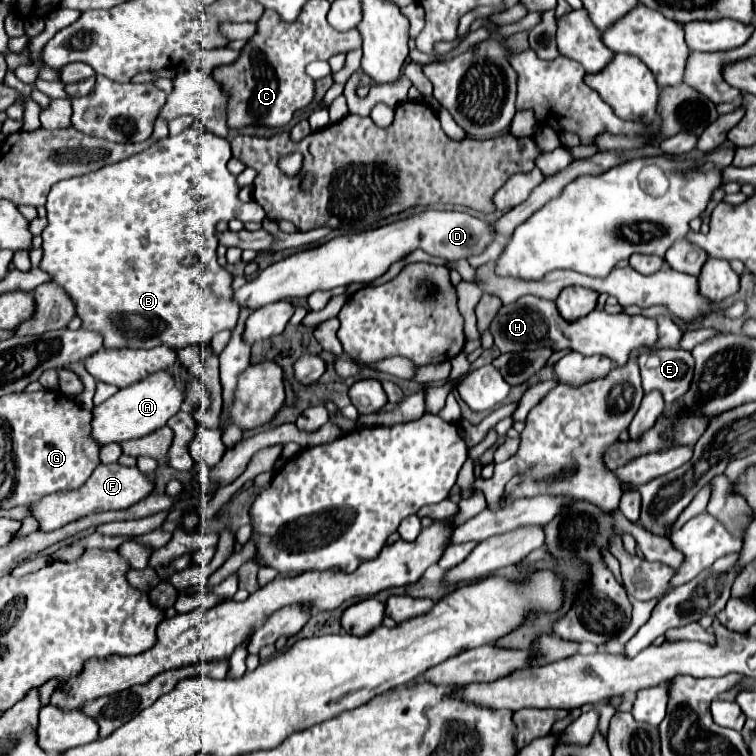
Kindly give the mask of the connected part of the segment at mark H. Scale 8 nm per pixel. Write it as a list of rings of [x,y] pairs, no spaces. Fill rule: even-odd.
[[[525,295],[511,305],[501,305],[501,309],[497,311],[497,315],[489,325],[489,331],[493,335],[495,347],[501,353],[515,353],[521,349],[539,349],[549,345],[553,351],[571,349],[583,355],[605,355],[613,359],[619,367],[623,367],[629,361],[629,353],[633,349],[643,345],[653,349],[657,341],[655,319],[647,319],[643,315],[627,315],[627,313],[611,315],[603,309],[595,309],[587,317],[581,317],[577,321],[565,321],[557,313],[553,301],[545,301],[535,295]]]

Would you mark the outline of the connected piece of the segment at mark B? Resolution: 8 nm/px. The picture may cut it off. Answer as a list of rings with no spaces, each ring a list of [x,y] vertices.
[[[195,121],[183,133],[179,133],[175,137],[169,135],[169,137],[153,143],[143,153],[137,153],[137,155],[133,155],[129,159],[123,159],[119,163],[105,165],[97,171],[91,171],[91,173],[85,173],[81,177],[73,177],[73,179],[67,179],[67,181],[59,181],[57,185],[53,185],[53,189],[47,197],[47,205],[45,205],[49,225],[41,235],[43,237],[43,251],[45,251],[43,261],[41,261],[41,269],[51,273],[53,281],[57,285],[61,285],[71,295],[71,299],[77,305],[77,315],[83,319],[83,329],[101,333],[103,335],[103,345],[107,349],[119,349],[119,347],[153,349],[157,345],[167,345],[171,349],[181,349],[181,347],[187,347],[187,345],[207,345],[217,331],[231,329],[237,323],[239,305],[233,301],[233,287],[231,287],[233,275],[217,263],[215,225],[217,225],[217,221],[231,221],[231,219],[263,221],[265,213],[255,201],[241,203],[237,199],[239,187],[235,183],[235,175],[231,175],[229,169],[227,169],[229,159],[231,159],[229,141],[209,133],[209,129],[205,129],[205,125],[201,125],[201,121]]]

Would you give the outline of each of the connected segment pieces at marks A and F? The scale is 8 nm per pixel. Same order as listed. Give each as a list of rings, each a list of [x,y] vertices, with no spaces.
[[[173,371],[153,373],[143,381],[137,381],[125,389],[119,389],[105,403],[97,405],[93,409],[91,435],[93,435],[93,439],[99,441],[99,445],[145,437],[157,429],[161,429],[173,415],[177,415],[181,411],[181,405],[185,401],[185,391],[187,391],[187,381],[179,379]]]
[[[109,463],[109,465],[99,465],[93,475],[85,481],[85,485],[81,485],[75,491],[61,491],[49,497],[43,497],[37,505],[31,507],[31,515],[39,519],[39,525],[43,531],[53,531],[57,527],[63,527],[71,521],[77,521],[85,515],[91,513],[103,513],[103,511],[113,511],[113,509],[127,509],[131,505],[135,505],[137,501],[145,499],[147,495],[151,495],[155,487],[155,477],[141,473],[135,467],[125,467],[121,463]]]

